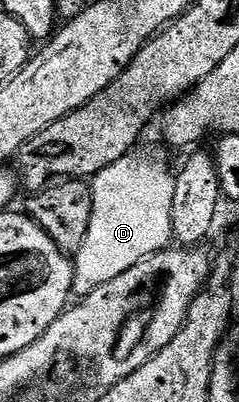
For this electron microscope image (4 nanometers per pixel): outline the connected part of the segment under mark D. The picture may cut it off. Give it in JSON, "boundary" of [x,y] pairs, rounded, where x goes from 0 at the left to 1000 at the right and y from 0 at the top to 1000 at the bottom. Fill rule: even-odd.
{"boundary":[[[552,378],[490,405],[439,415],[377,453],[389,485],[389,545],[372,545],[372,585],[310,632],[314,729],[368,739],[423,704],[490,694],[506,674],[540,674],[556,654],[590,654],[623,634],[720,607],[715,527],[732,430],[699,423],[699,400],[649,381]]]}

